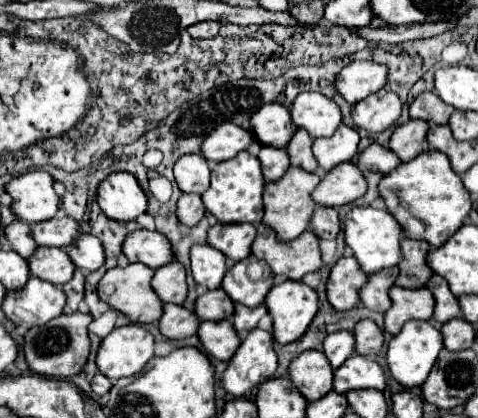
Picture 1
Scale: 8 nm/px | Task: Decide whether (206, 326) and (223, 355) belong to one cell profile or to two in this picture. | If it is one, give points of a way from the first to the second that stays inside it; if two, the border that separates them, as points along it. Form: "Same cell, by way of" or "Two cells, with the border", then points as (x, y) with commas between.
Same cell, by way of (221, 353)

